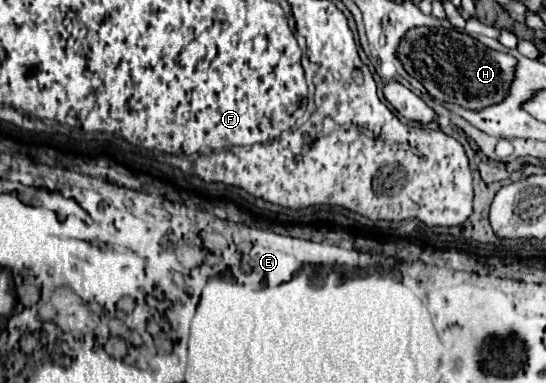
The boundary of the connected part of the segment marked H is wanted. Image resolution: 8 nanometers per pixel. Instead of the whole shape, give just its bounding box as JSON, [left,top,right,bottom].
[396,26,516,110]

